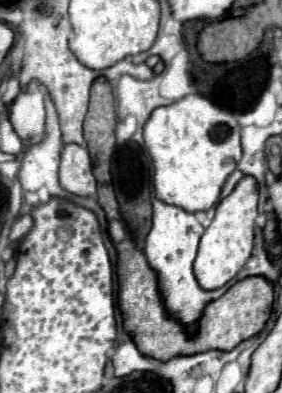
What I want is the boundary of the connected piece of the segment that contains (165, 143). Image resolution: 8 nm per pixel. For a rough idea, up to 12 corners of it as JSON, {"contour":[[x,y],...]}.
{"contour":[[198,92],[143,126],[157,200],[215,206],[235,116]]}

